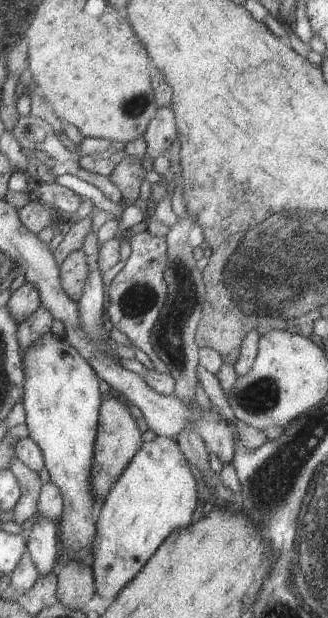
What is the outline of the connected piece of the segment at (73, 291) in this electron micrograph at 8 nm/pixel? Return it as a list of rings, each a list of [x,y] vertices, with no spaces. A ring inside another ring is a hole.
[[[79,249],[68,255],[59,266],[59,270],[64,293],[77,304],[89,276],[87,259],[83,250]]]

